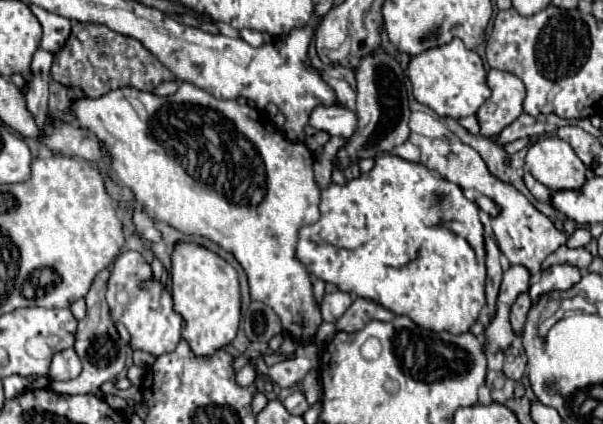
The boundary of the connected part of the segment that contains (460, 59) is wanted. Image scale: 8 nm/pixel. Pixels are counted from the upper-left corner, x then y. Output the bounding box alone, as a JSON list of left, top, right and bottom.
[407,38,491,116]

